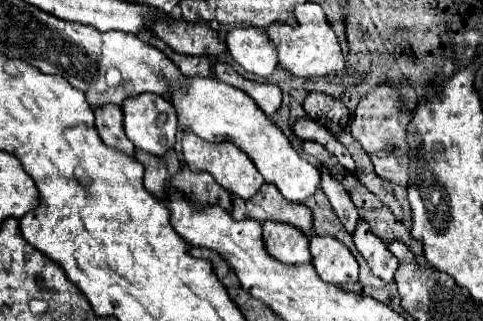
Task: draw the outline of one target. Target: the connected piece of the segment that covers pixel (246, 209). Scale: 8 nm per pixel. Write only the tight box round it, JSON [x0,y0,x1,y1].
[233,183,313,235]

